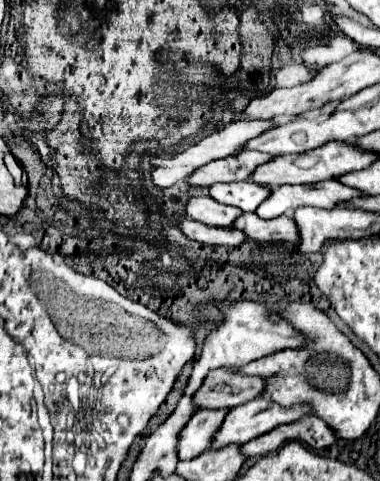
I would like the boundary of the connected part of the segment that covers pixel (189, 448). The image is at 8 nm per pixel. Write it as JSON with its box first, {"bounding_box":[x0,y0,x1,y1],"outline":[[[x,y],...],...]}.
{"bounding_box":[178,409,230,461],"outline":[[[200,409],[200,411],[196,411],[192,415],[190,423],[184,427],[178,457],[182,461],[192,459],[192,457],[198,457],[202,451],[210,449],[228,411],[230,409]]]}

